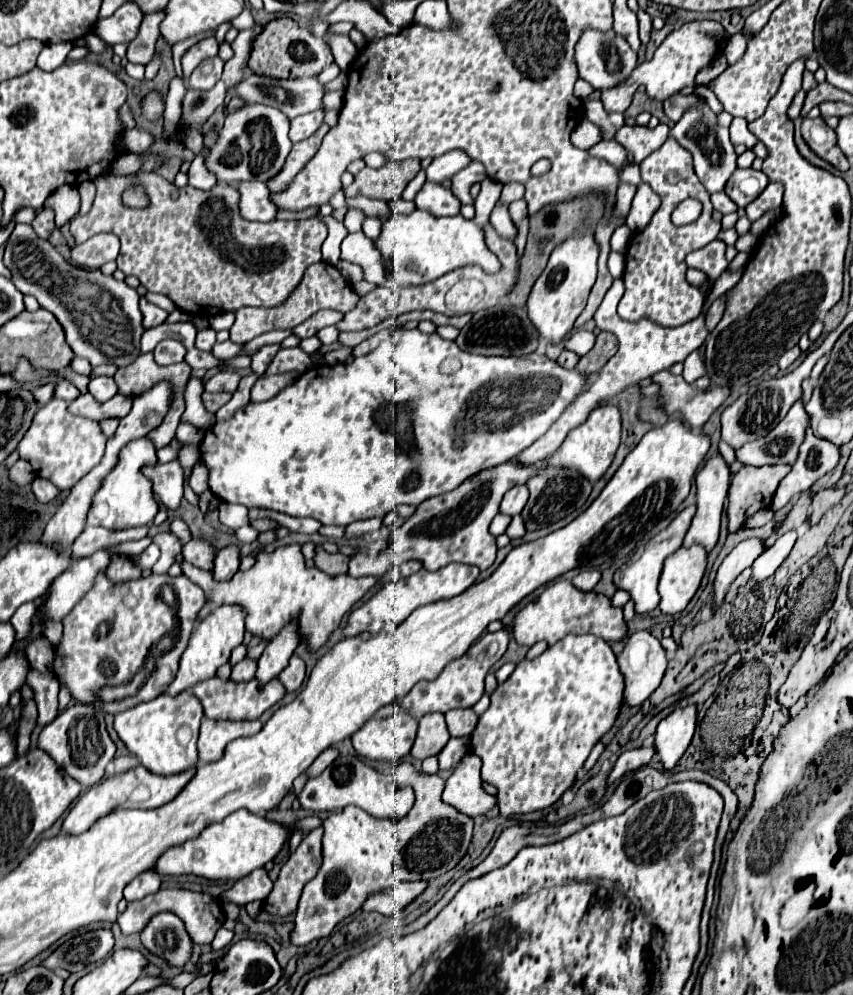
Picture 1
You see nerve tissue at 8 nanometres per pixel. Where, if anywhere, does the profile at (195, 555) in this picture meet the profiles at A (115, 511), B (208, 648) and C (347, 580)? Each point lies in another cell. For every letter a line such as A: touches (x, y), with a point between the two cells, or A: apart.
A: apart
B: apart
C: touches (197, 566)

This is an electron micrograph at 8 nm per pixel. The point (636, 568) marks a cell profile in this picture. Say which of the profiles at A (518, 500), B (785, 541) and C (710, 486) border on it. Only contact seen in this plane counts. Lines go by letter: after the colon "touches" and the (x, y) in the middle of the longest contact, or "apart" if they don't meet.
A: apart
B: apart
C: touches (690, 524)

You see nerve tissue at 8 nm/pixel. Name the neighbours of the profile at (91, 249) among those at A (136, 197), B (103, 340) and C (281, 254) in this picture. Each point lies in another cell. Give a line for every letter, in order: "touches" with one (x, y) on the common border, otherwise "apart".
A: apart
B: touches (82, 266)
C: touches (105, 232)

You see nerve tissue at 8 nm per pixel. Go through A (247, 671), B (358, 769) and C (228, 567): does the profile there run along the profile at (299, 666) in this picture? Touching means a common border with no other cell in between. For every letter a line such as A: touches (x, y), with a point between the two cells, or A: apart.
A: apart
B: apart
C: apart

